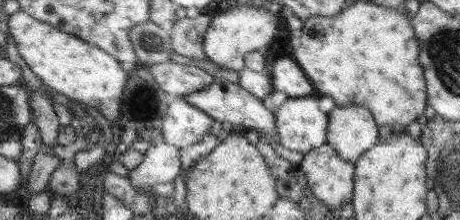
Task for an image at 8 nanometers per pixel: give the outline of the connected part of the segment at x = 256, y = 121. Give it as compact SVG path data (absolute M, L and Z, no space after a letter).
M219 80L209 88L181 96L183 96L187 102L193 104L195 108L207 112L207 115L210 115L214 121L219 121L219 123L227 121L227 123L243 125L248 129L261 131L261 133L265 133L269 139L273 139L273 141L280 144L277 126L275 126L275 114L263 106L262 100L247 92L239 84Z

